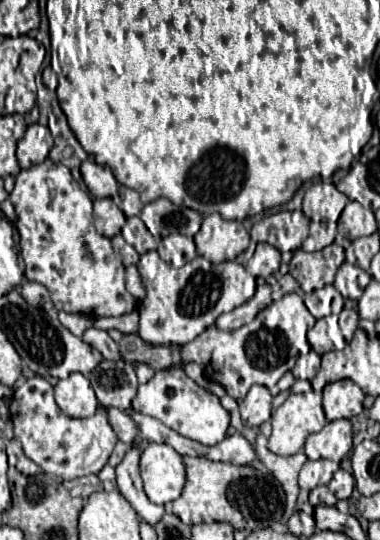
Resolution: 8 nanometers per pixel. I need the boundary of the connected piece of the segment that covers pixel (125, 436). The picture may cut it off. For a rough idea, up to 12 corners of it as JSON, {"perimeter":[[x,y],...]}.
{"perimeter":[[107,410],[111,428],[121,442],[139,436],[135,422],[123,410]]}

